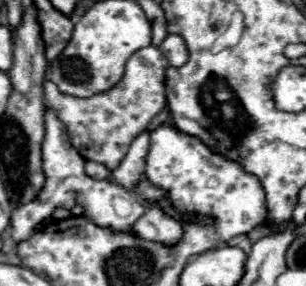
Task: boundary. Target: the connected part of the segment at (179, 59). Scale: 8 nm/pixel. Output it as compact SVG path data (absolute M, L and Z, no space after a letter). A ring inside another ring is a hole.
M169 34L163 44L159 46L159 50L165 54L165 58L169 60L171 66L183 66L189 58L189 52L187 52L187 46L183 42L181 36L177 34Z

